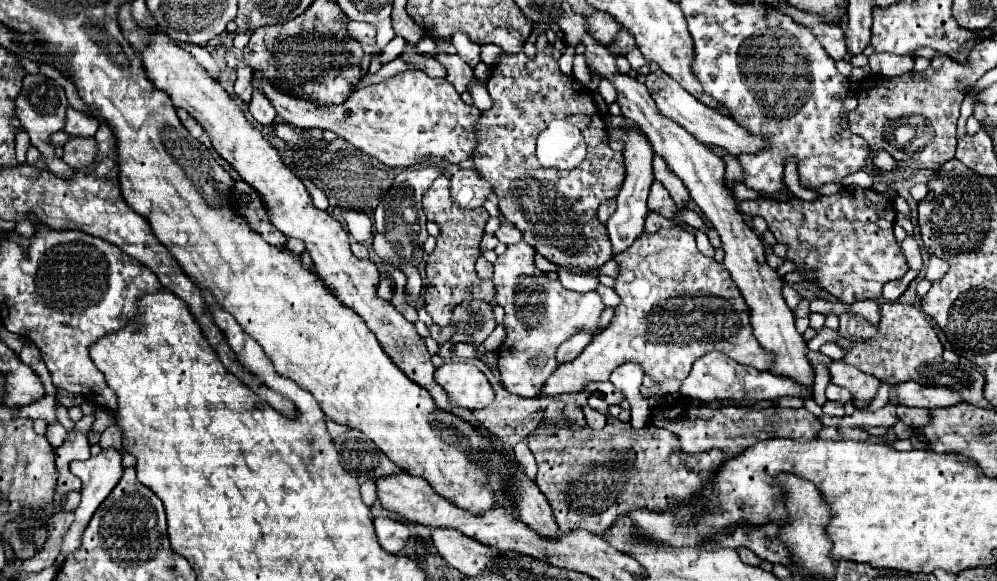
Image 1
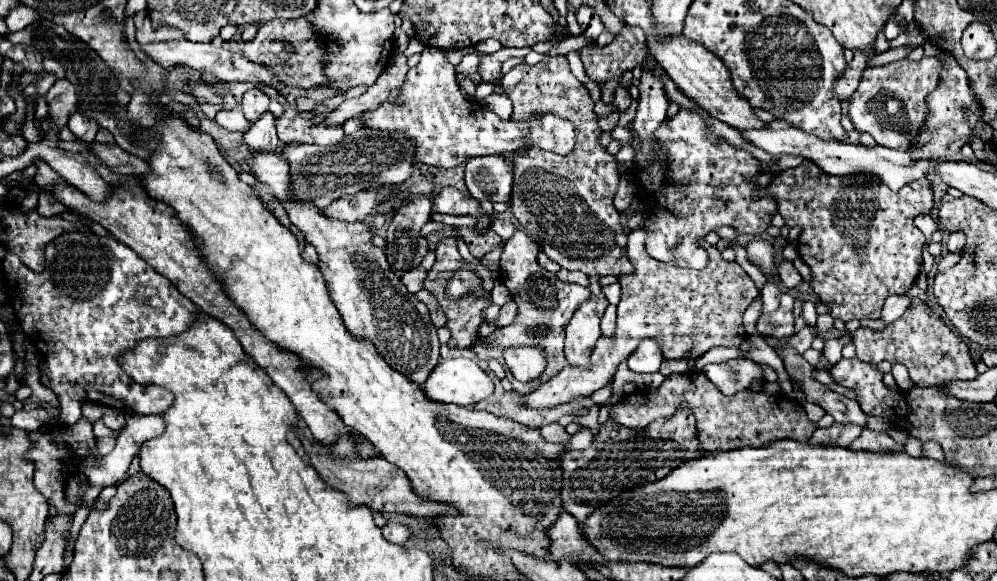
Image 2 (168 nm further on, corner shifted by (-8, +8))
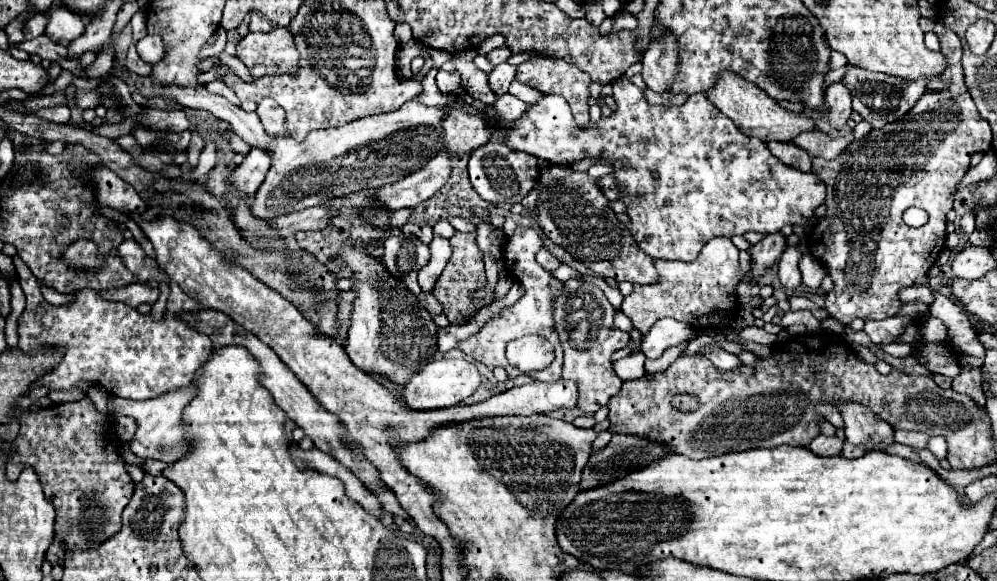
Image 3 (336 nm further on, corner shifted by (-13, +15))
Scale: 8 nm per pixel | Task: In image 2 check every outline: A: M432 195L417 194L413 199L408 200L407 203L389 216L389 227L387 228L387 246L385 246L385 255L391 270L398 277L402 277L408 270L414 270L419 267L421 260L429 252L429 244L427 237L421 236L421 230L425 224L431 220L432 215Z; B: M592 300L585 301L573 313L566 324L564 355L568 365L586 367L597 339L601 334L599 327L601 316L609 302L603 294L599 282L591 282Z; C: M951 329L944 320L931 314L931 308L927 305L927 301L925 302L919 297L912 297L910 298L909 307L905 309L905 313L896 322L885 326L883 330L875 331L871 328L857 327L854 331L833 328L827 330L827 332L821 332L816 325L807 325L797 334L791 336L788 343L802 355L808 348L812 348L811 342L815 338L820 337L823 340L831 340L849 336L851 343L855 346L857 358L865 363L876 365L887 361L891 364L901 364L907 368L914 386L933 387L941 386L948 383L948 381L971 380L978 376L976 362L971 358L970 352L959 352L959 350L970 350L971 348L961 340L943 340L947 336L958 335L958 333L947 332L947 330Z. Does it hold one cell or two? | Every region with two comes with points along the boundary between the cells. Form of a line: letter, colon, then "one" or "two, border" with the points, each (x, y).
A: one
B: one
C: one

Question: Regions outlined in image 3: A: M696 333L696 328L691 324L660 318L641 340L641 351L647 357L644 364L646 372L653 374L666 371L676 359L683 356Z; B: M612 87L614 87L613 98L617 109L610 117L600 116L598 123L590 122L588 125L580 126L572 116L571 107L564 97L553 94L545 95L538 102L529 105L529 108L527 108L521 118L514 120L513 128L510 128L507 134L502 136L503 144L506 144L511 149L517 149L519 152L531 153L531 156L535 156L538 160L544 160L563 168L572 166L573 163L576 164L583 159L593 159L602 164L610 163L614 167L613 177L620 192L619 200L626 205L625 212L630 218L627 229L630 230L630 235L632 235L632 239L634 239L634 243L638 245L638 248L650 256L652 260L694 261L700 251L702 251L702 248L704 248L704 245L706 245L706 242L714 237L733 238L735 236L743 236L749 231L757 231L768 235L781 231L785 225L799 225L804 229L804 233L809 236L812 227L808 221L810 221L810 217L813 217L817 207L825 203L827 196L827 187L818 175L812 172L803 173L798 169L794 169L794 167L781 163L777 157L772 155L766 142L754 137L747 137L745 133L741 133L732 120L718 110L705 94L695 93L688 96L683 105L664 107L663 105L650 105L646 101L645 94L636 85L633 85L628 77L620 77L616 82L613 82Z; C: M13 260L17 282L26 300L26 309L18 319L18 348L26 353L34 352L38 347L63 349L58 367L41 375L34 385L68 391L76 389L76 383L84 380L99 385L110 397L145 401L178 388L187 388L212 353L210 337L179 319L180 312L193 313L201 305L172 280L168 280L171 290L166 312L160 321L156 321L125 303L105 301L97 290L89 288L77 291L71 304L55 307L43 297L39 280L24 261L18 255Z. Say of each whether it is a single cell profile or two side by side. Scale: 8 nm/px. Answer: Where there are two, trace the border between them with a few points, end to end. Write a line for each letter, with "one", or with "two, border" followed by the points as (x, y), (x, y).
A: two, border (688, 342), (684, 341), (670, 346), (656, 358), (647, 358)
B: one
C: one

